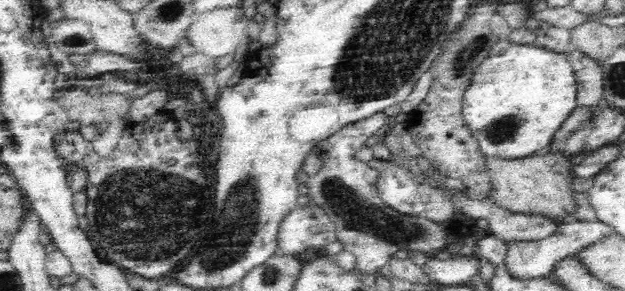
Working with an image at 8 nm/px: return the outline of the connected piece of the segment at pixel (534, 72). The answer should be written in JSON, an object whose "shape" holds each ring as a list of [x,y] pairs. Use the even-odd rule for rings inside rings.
{"shape":[[[508,39],[496,42],[473,73],[462,101],[464,121],[478,140],[480,151],[484,155],[516,159],[532,155],[538,149],[551,145],[552,138],[555,137],[562,122],[575,110],[578,97],[575,71],[567,55],[568,52],[554,51],[544,47],[541,42],[532,45],[512,43]]]}

